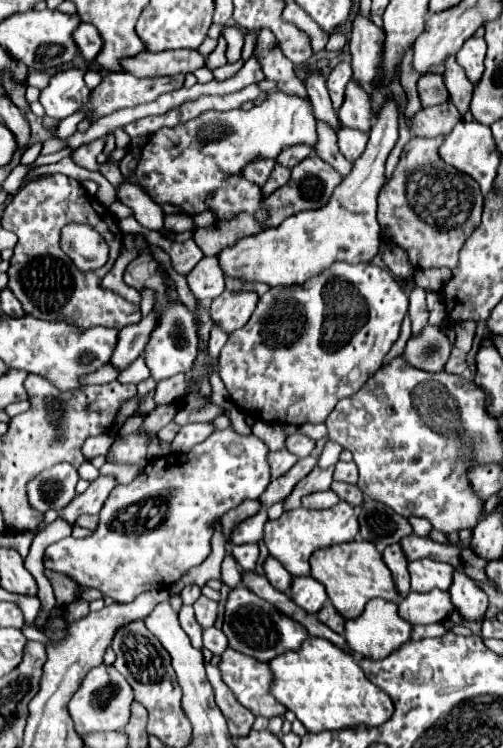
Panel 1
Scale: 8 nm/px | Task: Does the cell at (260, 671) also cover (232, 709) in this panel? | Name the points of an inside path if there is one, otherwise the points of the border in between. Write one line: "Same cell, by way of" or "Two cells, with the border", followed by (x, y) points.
Two cells, with the border (217, 666), (220, 669), (223, 681), (228, 685), (231, 693), (234, 693), (236, 700), (250, 710), (252, 714), (255, 714), (255, 716)

